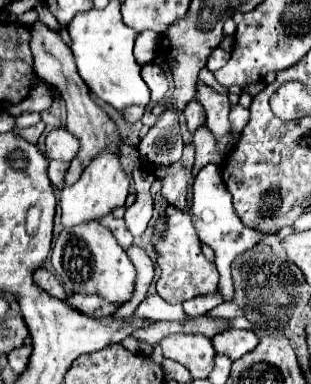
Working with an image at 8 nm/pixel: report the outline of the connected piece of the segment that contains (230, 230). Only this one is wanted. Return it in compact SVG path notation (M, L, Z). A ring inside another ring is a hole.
M206 165L198 171L196 179L194 179L194 193L192 193L192 207L190 207L190 217L192 217L192 223L196 227L196 233L200 237L202 243L210 245L216 253L216 269L220 273L220 283L218 283L218 289L222 291L224 295L224 301L230 301L232 299L232 279L230 279L230 263L234 261L234 257L238 257L240 253L244 253L246 249L252 249L256 245L260 245L260 241L264 241L264 237L268 233L261 231L254 231L254 229L248 229L240 217L236 215L234 207L232 207L232 195L228 193L226 185L224 185L224 179L220 177L220 169L216 165Z

